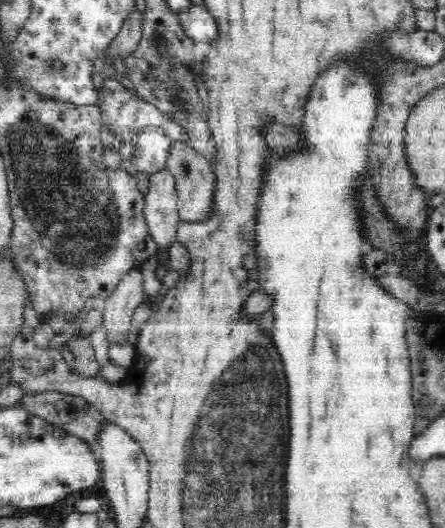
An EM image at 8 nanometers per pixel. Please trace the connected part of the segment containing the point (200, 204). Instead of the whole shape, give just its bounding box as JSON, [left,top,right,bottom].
[166,143,215,221]

